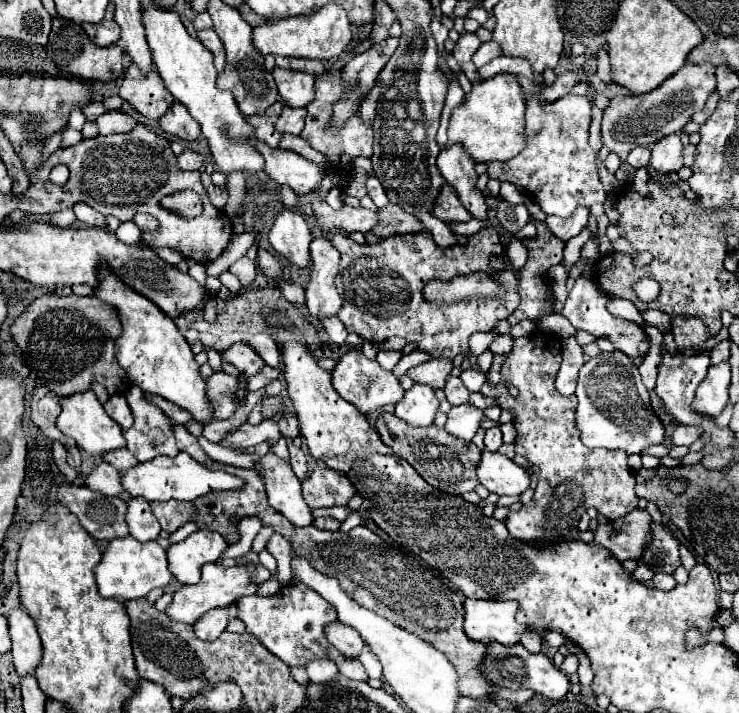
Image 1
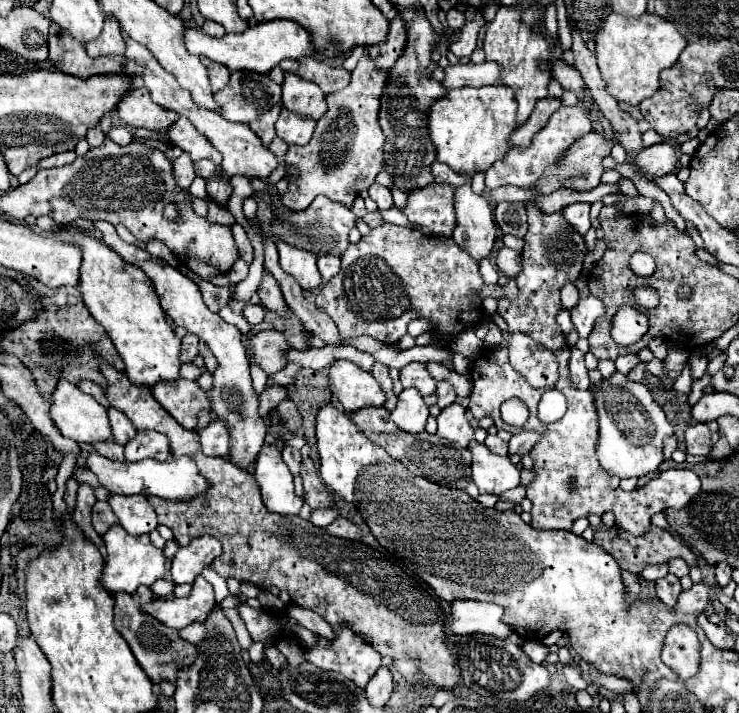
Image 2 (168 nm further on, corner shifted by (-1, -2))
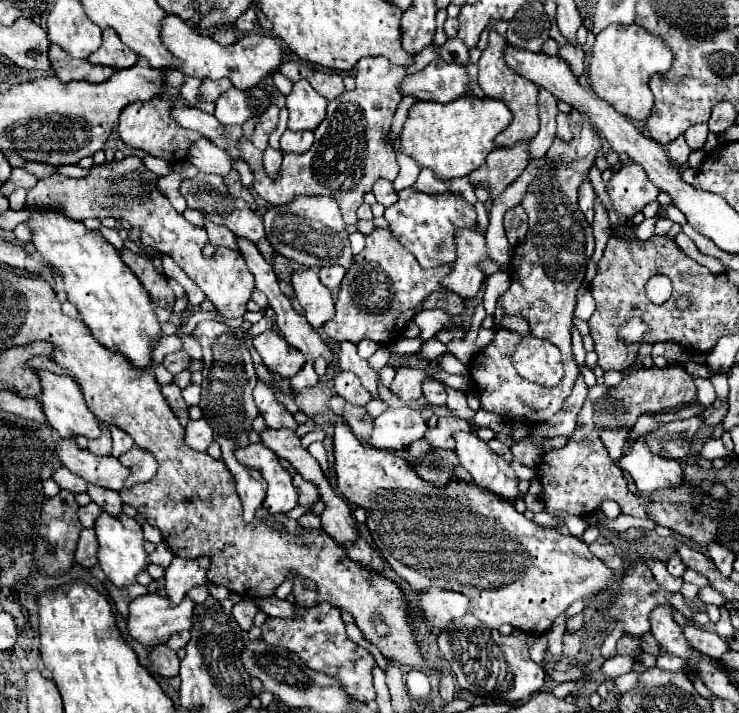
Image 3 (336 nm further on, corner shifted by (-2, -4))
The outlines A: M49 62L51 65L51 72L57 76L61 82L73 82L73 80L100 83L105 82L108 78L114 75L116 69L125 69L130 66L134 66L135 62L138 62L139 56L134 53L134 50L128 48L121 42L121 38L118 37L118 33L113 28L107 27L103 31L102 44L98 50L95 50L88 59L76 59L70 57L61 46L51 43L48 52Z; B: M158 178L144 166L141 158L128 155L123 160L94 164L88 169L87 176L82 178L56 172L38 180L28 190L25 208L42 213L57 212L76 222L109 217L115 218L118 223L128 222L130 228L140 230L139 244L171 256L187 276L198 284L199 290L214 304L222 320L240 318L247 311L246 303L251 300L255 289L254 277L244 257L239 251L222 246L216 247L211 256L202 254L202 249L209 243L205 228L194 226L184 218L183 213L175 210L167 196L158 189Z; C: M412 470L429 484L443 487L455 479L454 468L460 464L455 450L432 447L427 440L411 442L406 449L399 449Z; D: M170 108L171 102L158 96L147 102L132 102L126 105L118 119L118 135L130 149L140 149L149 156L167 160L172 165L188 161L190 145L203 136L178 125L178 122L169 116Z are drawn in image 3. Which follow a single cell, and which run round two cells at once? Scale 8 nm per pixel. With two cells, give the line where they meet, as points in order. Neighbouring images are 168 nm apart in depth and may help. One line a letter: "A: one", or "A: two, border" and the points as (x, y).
A: two, border (86, 59), (94, 64), (109, 65), (115, 69)
B: one
C: one
D: one

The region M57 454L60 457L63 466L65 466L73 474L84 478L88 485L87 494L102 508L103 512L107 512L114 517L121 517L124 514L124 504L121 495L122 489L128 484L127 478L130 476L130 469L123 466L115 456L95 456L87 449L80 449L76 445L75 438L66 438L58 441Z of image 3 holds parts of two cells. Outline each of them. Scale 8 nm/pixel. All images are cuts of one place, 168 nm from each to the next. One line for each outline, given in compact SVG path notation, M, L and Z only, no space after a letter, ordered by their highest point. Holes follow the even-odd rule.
M70 437L58 441L57 454L63 462L63 466L73 474L78 474L78 477L84 478L89 485L101 486L101 488L115 490L120 493L128 484L127 478L130 476L130 469L123 466L118 458L115 456L95 456L87 449L80 449L76 445L75 438Z
M88 485L87 494L92 499L91 502L98 504L103 512L114 517L125 515L122 497L115 490Z

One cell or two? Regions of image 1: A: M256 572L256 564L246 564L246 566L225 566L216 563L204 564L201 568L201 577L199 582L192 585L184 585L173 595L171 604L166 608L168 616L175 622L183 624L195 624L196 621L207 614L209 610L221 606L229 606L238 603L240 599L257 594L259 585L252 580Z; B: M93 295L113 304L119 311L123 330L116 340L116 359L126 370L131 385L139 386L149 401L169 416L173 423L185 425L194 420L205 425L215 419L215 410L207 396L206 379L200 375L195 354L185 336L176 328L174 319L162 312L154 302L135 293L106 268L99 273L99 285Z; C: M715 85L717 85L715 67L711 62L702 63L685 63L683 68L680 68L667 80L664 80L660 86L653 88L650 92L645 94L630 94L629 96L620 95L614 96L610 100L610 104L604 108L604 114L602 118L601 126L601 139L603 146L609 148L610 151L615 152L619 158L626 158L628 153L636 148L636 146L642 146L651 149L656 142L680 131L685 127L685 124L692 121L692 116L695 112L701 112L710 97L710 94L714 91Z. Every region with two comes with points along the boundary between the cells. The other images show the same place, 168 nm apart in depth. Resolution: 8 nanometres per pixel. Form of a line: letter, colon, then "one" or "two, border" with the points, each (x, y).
A: one
B: two, border (148, 396), (156, 394), (163, 397), (184, 409), (193, 419)
C: one

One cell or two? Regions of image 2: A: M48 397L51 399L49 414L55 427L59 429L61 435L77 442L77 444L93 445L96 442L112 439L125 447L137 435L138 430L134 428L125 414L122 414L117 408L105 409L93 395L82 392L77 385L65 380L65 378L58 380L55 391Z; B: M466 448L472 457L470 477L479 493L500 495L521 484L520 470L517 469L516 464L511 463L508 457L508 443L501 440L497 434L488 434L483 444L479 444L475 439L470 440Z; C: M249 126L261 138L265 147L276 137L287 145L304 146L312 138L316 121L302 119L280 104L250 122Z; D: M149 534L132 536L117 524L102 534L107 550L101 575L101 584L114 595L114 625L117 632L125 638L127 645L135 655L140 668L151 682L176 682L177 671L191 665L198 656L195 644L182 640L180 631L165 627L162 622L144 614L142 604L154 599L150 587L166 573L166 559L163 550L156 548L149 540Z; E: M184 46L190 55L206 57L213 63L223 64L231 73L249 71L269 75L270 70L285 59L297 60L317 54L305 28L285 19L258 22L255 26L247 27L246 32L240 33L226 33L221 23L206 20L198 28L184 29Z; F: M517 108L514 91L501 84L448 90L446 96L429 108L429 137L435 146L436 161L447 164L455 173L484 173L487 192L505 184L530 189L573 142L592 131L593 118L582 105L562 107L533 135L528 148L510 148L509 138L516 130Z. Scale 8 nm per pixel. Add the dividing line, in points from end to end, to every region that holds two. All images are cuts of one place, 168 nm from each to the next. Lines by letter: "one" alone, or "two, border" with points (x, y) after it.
A: two, border (107, 409), (107, 419), (112, 438)
B: two, border (484, 442), (484, 445), (495, 453), (507, 456)
C: two, border (282, 107), (274, 122), (276, 136)
D: two, border (149, 587), (142, 584), (131, 594), (127, 594), (124, 591), (116, 591), (113, 594)
E: two, border (200, 27), (203, 32), (211, 36), (221, 36), (226, 33)
F: two, border (510, 148), (504, 156), (497, 159), (483, 172)

